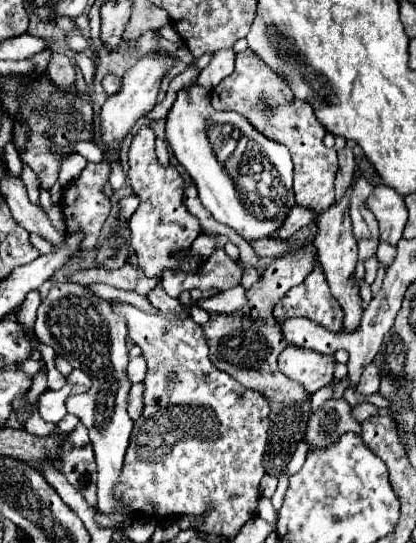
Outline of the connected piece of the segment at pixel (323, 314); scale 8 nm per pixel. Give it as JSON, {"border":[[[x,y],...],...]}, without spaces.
{"border":[[[315,266],[315,270],[303,280],[303,284],[291,288],[279,300],[279,304],[273,308],[273,316],[279,320],[291,316],[305,316],[325,326],[327,330],[339,332],[343,322],[343,308],[329,292],[323,268]]]}

